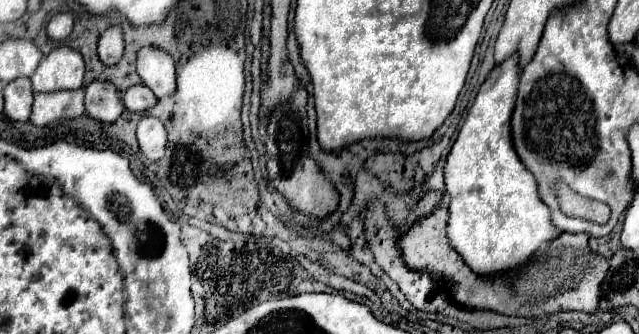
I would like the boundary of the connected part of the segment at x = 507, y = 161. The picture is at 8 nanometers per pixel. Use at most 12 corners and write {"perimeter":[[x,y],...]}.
{"perimeter":[[517,57],[445,163],[447,235],[481,277],[561,235],[509,143]]}

